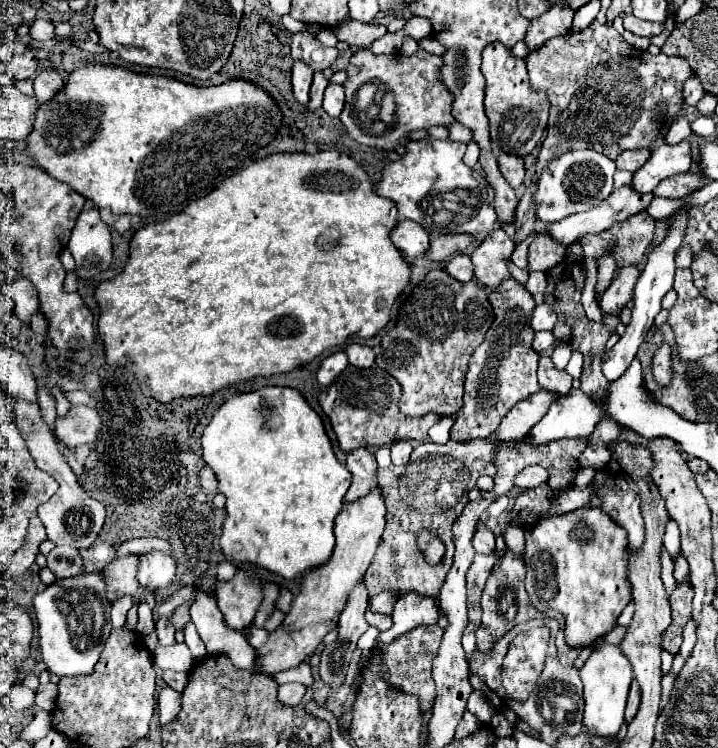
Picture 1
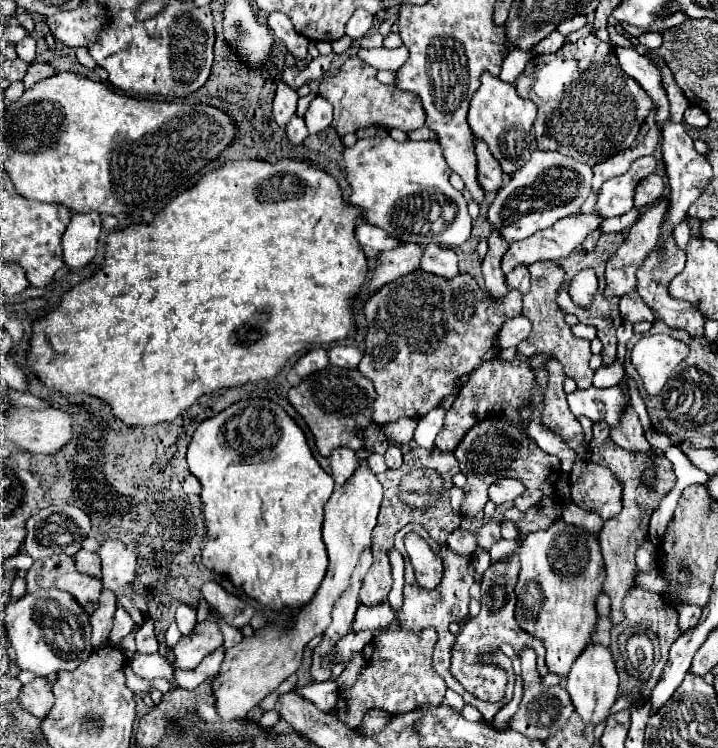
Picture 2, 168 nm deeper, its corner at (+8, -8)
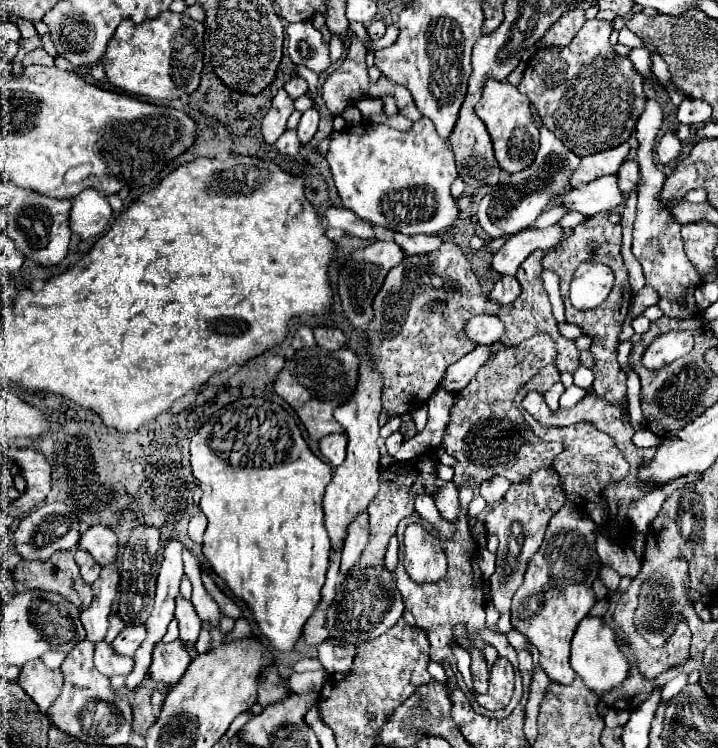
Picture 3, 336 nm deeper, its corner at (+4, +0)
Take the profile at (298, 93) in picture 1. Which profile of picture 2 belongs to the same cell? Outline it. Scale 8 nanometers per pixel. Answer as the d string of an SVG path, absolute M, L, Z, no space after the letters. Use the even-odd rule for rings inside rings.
M280 83L278 91L274 95L274 101L272 101L272 117L282 131L286 129L288 121L292 119L292 115L296 111L296 101L298 101L298 93L294 89L290 89L288 85Z

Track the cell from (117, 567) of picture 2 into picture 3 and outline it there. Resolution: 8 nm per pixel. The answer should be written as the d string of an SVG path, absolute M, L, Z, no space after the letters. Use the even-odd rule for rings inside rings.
M94 525L82 533L78 547L84 547L84 551L88 551L102 567L112 565L118 559L118 537L110 527L104 525Z

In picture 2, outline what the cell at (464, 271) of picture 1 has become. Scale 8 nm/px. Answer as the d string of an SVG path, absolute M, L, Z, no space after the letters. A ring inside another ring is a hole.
M428 243L424 247L424 255L420 259L420 269L446 277L446 279L452 279L454 275L458 275L458 257L448 247Z

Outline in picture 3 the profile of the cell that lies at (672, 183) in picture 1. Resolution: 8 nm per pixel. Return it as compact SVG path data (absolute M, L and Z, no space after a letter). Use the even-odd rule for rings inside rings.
M628 159L622 163L620 171L616 173L618 179L620 179L620 191L624 191L626 195L636 191L638 189L638 175L640 175L640 167L636 161Z

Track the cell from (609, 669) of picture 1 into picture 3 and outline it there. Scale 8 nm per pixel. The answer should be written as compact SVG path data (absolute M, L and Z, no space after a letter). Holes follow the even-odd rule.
M584 617L580 621L572 639L570 665L582 679L582 683L590 689L590 693L594 693L596 697L602 697L606 691L620 685L628 675L628 661L616 645L616 635L600 617Z

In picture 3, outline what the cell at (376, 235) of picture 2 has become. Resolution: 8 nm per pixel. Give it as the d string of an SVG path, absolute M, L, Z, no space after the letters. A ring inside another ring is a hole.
M330 207L326 209L324 213L324 219L328 221L330 227L338 227L338 229L344 229L346 233L350 235L356 235L356 237L362 237L362 239L374 239L376 233L374 233L374 225L360 219L354 211L350 209L338 209L338 207Z

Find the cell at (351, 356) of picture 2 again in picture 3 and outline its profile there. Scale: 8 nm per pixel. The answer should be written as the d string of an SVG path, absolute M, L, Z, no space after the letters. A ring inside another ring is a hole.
M320 327L314 331L314 337L318 341L320 347L328 349L328 351L338 351L340 347L346 345L346 335L340 329L332 329L332 327Z

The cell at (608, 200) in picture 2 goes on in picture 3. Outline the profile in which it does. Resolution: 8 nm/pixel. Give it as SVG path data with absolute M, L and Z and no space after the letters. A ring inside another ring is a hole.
M604 175L596 181L590 181L588 185L582 185L580 189L570 189L562 195L562 203L570 211L580 211L588 217L604 211L616 211L624 201L626 197L618 187L616 175Z

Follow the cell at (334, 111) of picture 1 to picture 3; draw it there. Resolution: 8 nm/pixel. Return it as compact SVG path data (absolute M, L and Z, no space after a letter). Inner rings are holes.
M316 107L302 113L302 119L298 123L298 137L302 143L308 143L314 137L314 133L318 131L318 121L320 121L320 111Z

